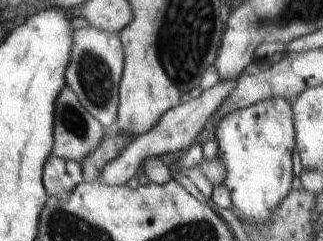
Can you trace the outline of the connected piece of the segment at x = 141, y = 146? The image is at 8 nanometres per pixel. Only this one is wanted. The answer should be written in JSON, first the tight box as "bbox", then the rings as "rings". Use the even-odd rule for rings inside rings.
{"bbox":[100,79,236,186],"rings":[[[222,79],[214,87],[203,90],[199,98],[191,98],[187,103],[178,104],[178,107],[166,111],[156,123],[156,127],[152,127],[152,131],[135,137],[124,147],[124,151],[116,156],[116,159],[108,161],[108,165],[100,173],[100,181],[111,186],[124,185],[126,181],[138,175],[139,167],[143,167],[144,161],[149,157],[166,159],[171,153],[186,151],[195,143],[196,137],[200,135],[212,114],[234,93],[234,89],[236,89],[236,79]]]}

